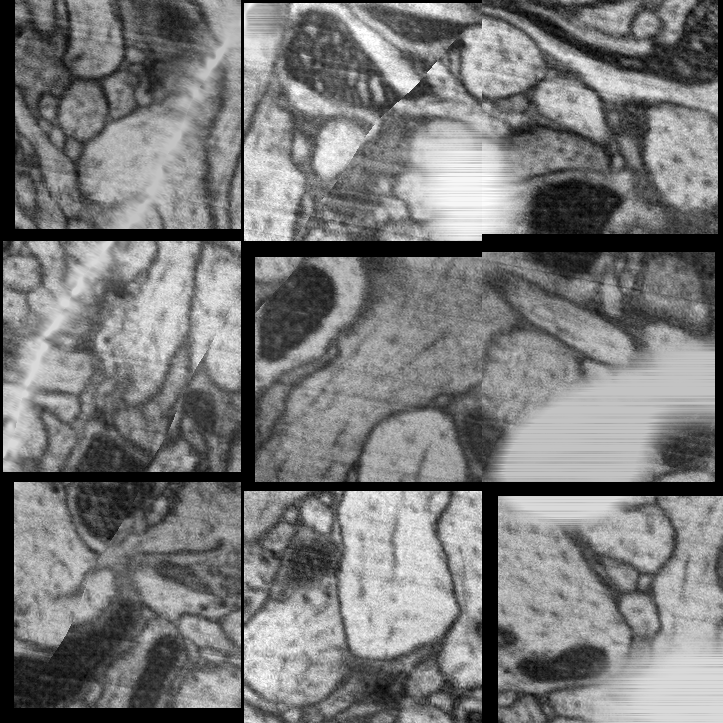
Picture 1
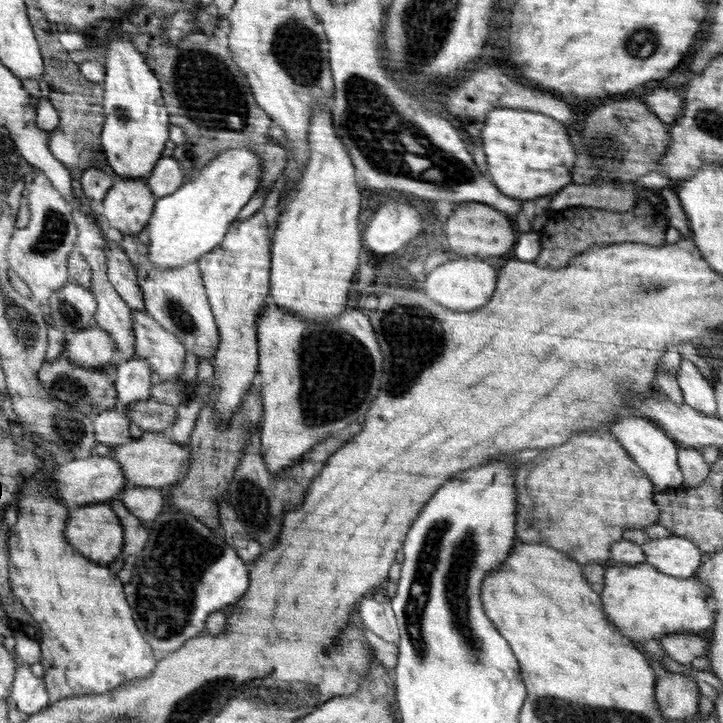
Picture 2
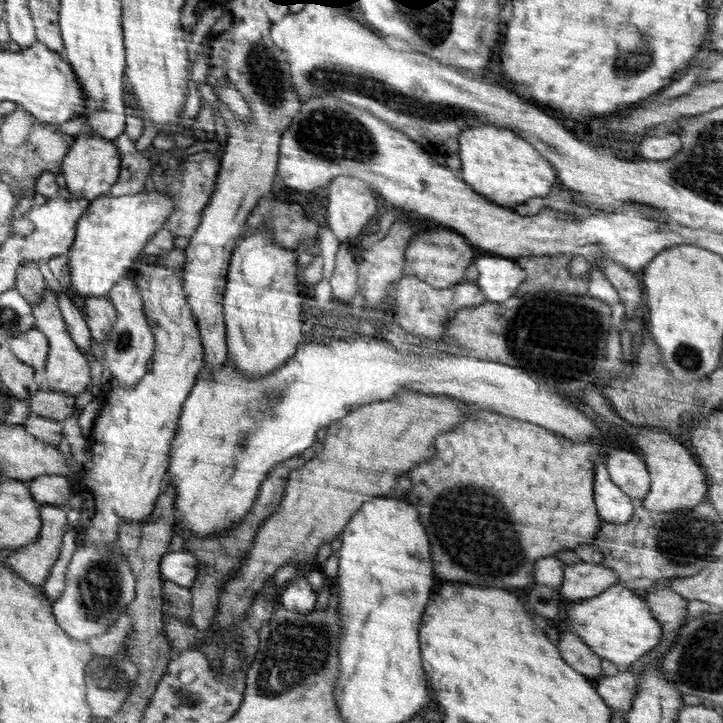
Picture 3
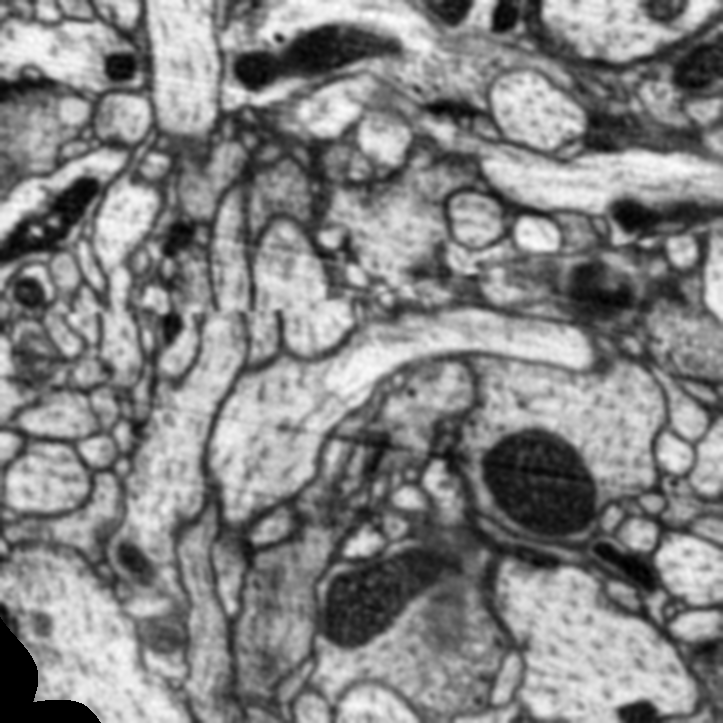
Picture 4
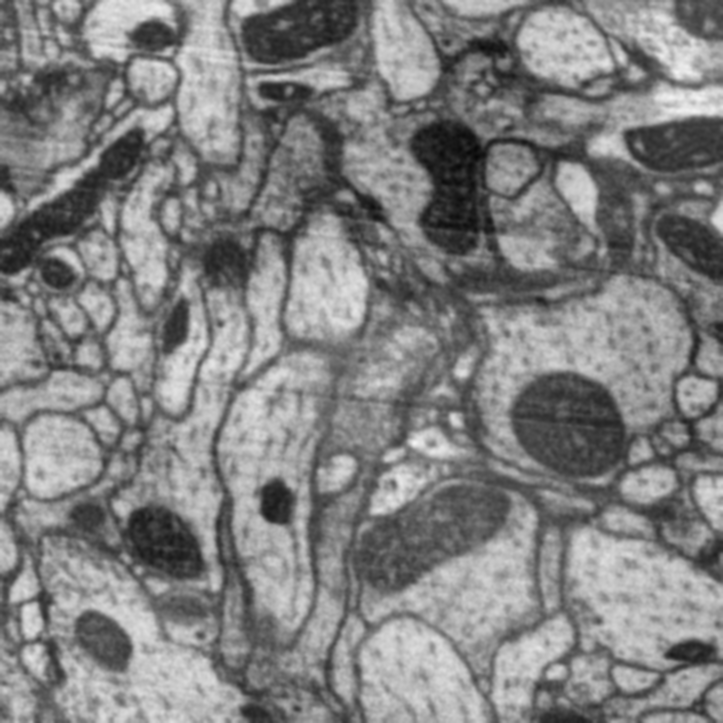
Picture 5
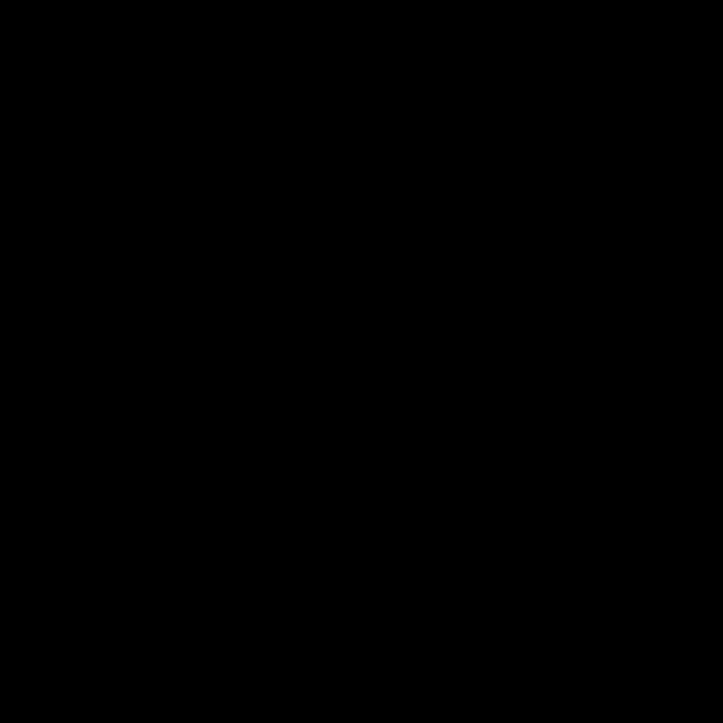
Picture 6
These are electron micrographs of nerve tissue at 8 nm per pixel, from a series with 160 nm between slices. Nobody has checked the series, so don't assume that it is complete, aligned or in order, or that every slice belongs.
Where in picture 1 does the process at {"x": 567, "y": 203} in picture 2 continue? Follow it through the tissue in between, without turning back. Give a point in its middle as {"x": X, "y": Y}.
{"x": 573, "y": 105}

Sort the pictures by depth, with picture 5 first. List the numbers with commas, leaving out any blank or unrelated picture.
5, 4, 3, 1, 2

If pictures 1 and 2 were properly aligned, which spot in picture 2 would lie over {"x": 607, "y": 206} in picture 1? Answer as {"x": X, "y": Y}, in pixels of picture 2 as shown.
{"x": 657, "y": 291}

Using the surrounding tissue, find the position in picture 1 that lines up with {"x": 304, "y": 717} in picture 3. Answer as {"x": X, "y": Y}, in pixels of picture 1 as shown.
{"x": 324, "y": 619}

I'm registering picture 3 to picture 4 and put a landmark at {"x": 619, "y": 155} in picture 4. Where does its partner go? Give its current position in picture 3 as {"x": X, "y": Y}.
{"x": 592, "y": 199}

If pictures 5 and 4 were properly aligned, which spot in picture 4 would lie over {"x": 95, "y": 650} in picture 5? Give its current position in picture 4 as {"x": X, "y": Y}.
{"x": 60, "y": 671}

